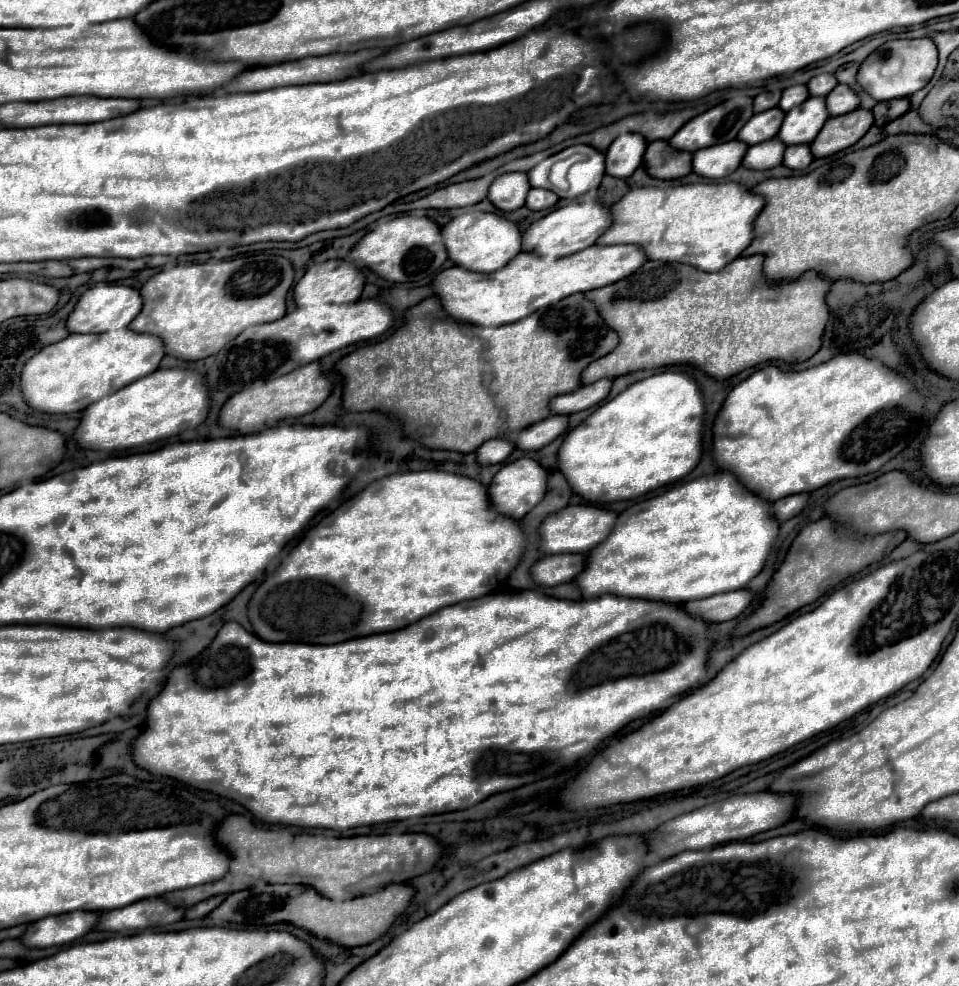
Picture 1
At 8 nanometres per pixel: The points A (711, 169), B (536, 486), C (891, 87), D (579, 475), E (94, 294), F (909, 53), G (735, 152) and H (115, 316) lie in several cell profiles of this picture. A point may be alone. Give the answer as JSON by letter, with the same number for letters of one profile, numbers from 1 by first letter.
{"A":1,"B":2,"C":3,"D":4,"E":5,"F":3,"G":1,"H":5}

